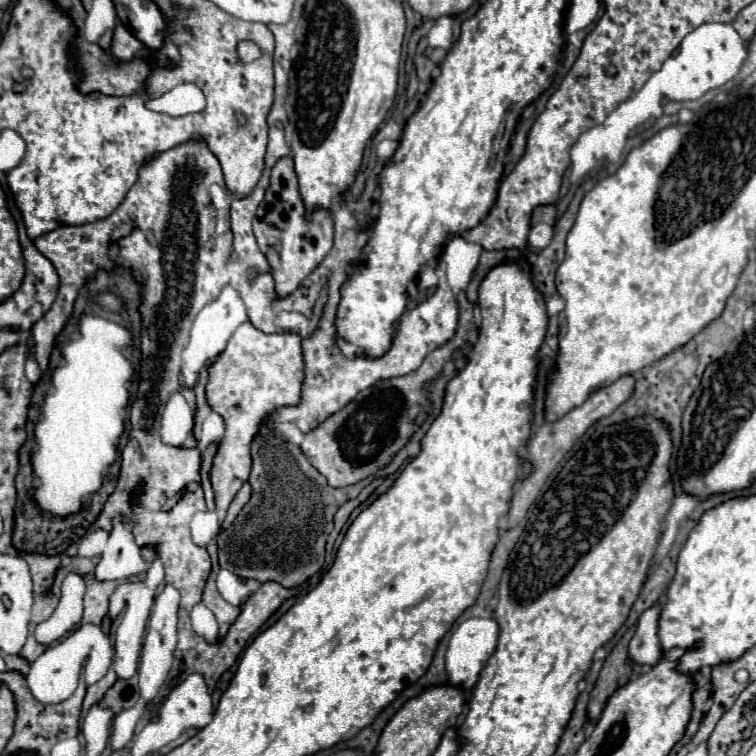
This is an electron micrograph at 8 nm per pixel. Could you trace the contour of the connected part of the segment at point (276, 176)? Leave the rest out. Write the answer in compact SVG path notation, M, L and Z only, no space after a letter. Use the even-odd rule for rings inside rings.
M285 157L273 167L271 185L261 201L257 215L253 219L253 231L257 243L271 265L271 275L275 279L277 297L289 297L301 281L325 259L333 247L333 219L331 211L315 211L313 219L305 219L305 207L297 187L297 175L293 171L293 159Z

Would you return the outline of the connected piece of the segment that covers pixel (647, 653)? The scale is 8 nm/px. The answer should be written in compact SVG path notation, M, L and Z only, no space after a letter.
M655 603L649 607L641 617L637 631L629 643L629 657L633 663L639 665L655 665L661 655L659 647L659 611L663 609L663 603Z

